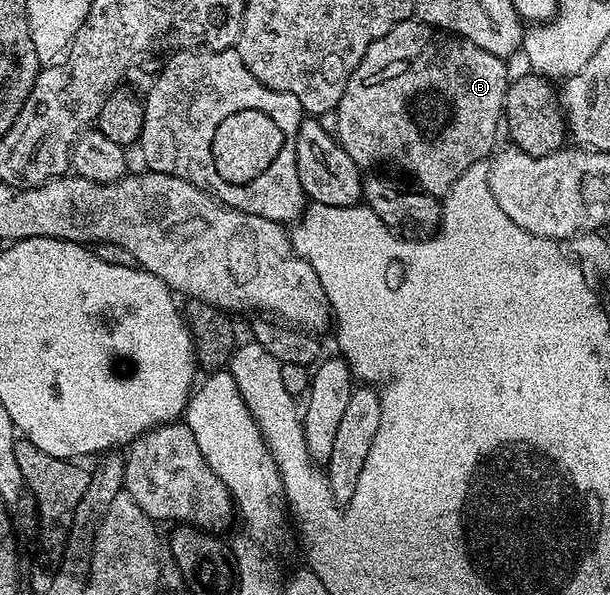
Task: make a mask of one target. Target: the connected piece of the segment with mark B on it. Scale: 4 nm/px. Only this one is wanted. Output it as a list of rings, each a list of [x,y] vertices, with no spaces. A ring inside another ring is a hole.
[[[421,20],[398,22],[387,34],[380,36],[380,40],[376,40],[370,45],[368,52],[362,57],[360,64],[354,69],[344,88],[344,96],[336,111],[338,143],[342,145],[344,152],[348,152],[348,156],[352,156],[352,160],[359,168],[374,166],[377,162],[399,162],[422,185],[419,187],[425,193],[444,196],[452,188],[452,184],[456,184],[456,180],[460,180],[460,176],[464,176],[464,172],[468,172],[468,168],[472,164],[483,161],[487,157],[485,154],[489,155],[495,149],[494,141],[498,138],[498,130],[500,134],[500,123],[503,121],[506,109],[506,87],[512,81],[511,75],[506,75],[506,65],[507,63],[503,59],[498,58],[492,52],[484,52],[484,48],[472,44],[468,39],[429,26],[427,22]]]

